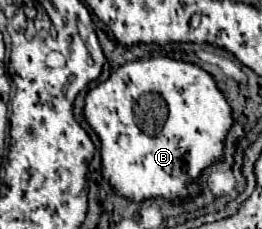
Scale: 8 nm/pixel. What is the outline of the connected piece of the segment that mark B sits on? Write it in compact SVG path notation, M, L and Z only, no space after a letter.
M156 56L156 58L148 58L148 60L134 60L134 62L126 62L124 66L120 66L118 70L114 70L110 74L110 78L106 82L100 82L98 86L94 86L92 90L88 90L86 94L86 122L92 126L92 130L98 134L100 138L100 154L102 154L102 178L112 186L112 190L120 196L124 196L126 200L132 202L144 202L150 198L164 198L168 202L184 202L188 198L194 198L198 194L202 194L202 186L198 182L198 178L204 174L204 170L214 162L220 162L220 158L224 158L224 144L226 144L226 136L232 130L234 118L232 118L232 106L226 100L226 96L218 90L216 80L202 70L200 66L192 64L192 62L182 62L182 60L174 60L168 56Z

